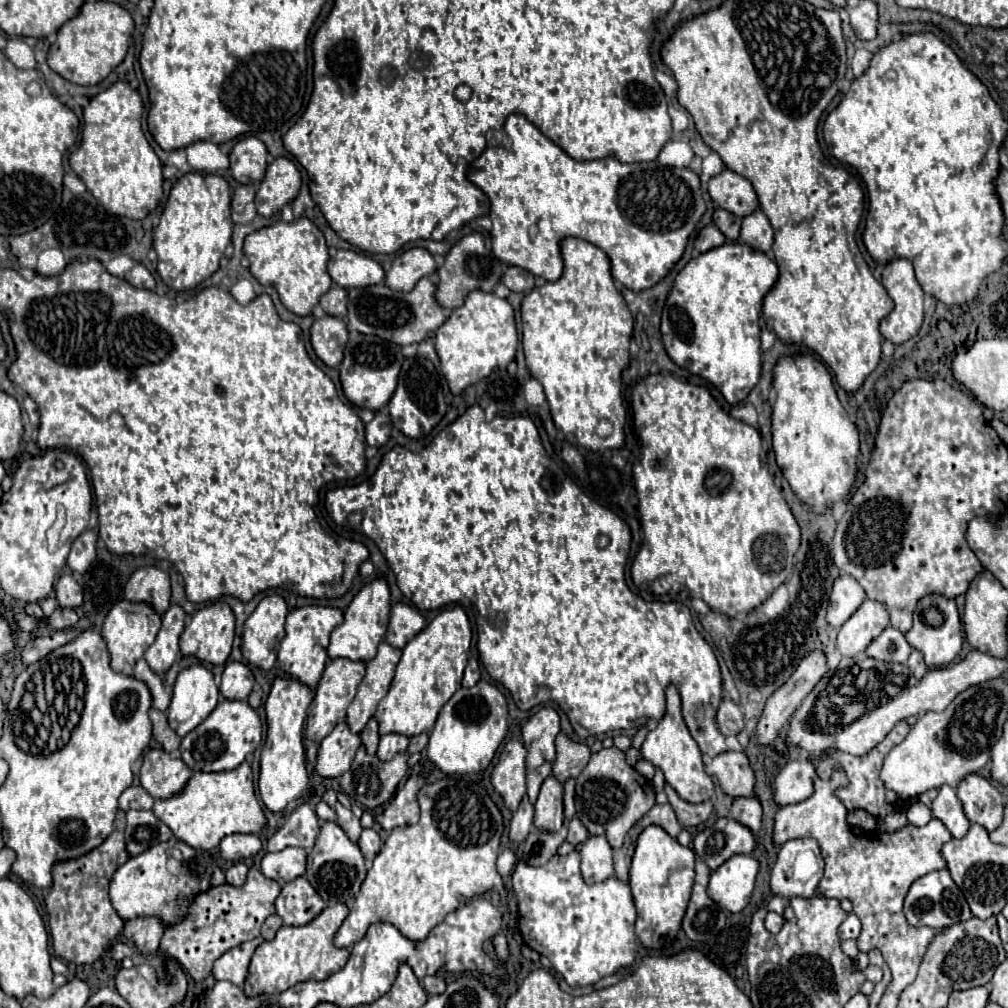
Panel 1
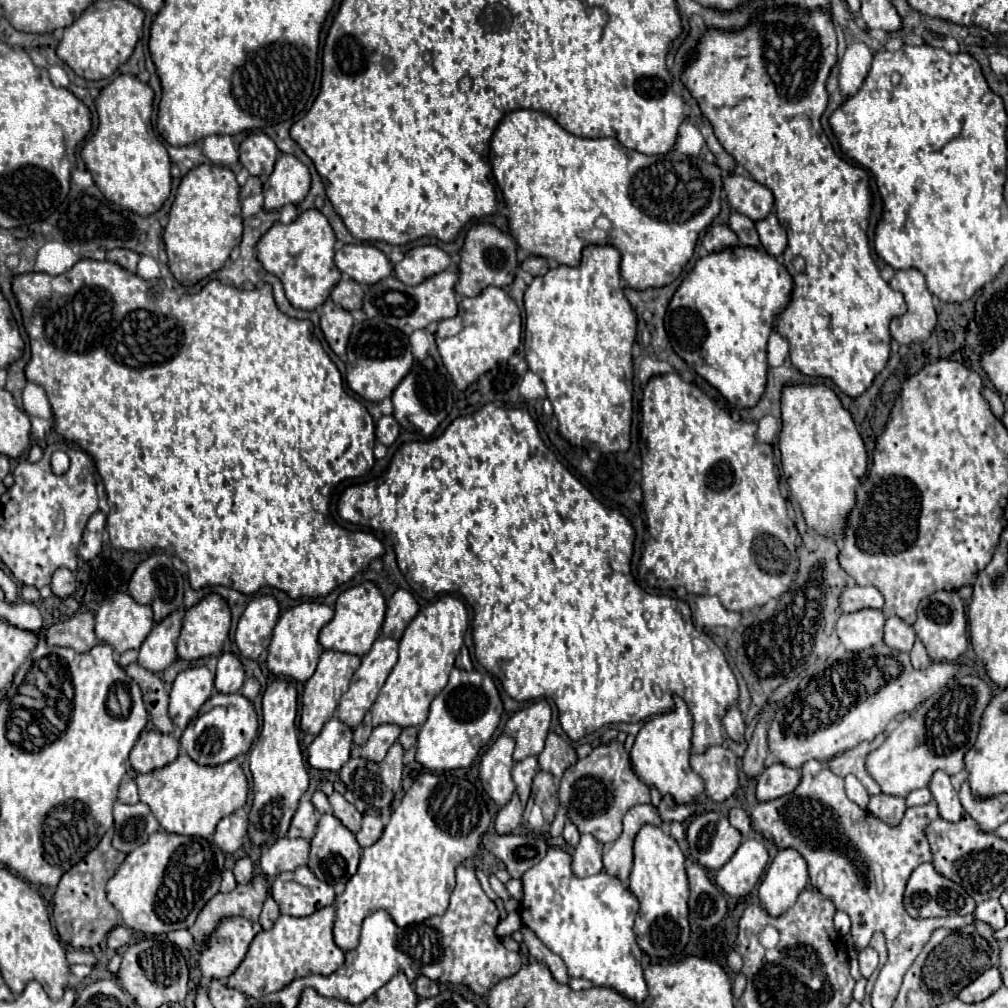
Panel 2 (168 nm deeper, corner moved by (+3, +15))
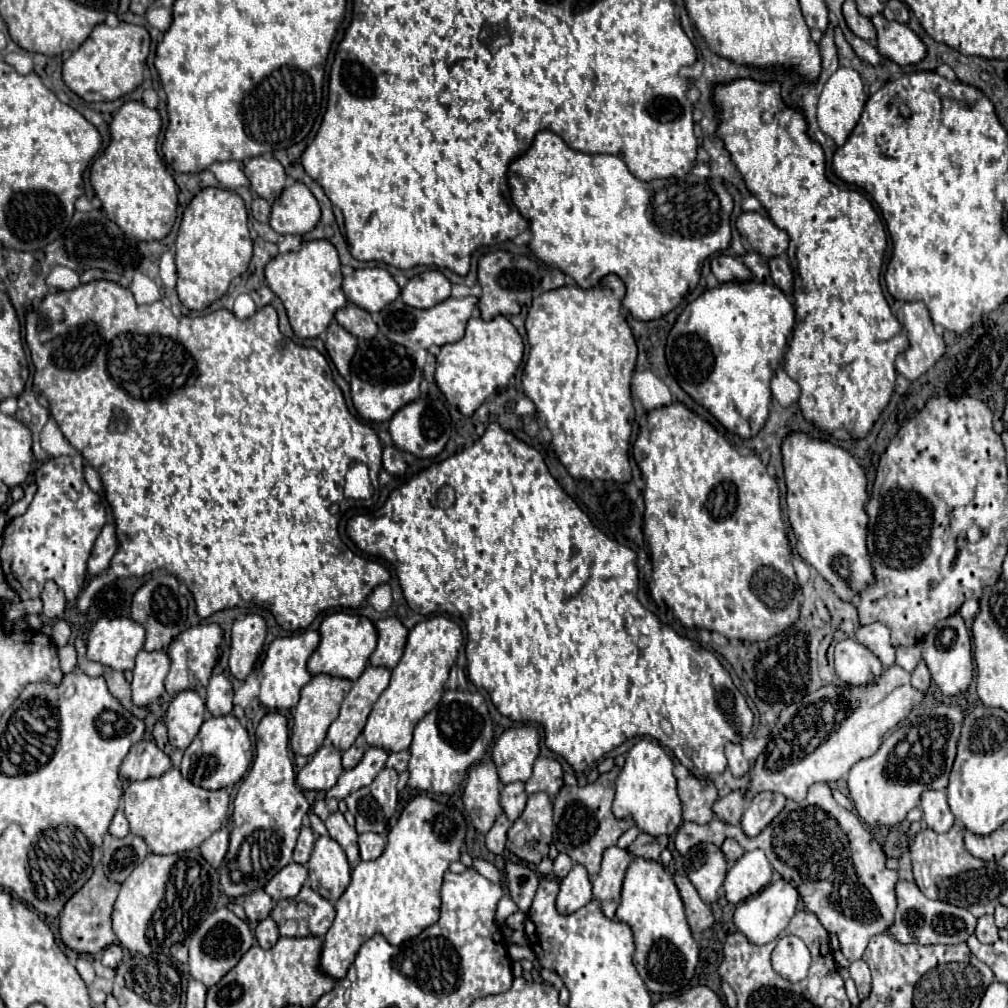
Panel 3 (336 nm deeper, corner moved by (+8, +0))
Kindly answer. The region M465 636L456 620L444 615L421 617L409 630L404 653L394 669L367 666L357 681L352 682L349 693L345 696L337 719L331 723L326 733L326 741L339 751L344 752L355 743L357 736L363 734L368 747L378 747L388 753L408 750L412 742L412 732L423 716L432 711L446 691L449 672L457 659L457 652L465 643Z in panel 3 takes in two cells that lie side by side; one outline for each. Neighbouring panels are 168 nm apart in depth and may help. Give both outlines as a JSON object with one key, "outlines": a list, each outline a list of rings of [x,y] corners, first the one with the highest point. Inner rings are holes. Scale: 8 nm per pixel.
{"outlines":[[[[432,614],[416,622],[409,630],[399,664],[391,670],[389,686],[373,705],[362,731],[368,747],[378,747],[388,753],[409,749],[415,725],[443,698],[450,669],[456,662],[457,652],[465,643],[464,638],[456,620],[444,615]]],[[[367,666],[357,681],[352,682],[345,696],[337,719],[331,723],[326,733],[326,741],[344,752],[362,734],[369,714],[379,696],[390,683],[391,670],[385,667]]]]}

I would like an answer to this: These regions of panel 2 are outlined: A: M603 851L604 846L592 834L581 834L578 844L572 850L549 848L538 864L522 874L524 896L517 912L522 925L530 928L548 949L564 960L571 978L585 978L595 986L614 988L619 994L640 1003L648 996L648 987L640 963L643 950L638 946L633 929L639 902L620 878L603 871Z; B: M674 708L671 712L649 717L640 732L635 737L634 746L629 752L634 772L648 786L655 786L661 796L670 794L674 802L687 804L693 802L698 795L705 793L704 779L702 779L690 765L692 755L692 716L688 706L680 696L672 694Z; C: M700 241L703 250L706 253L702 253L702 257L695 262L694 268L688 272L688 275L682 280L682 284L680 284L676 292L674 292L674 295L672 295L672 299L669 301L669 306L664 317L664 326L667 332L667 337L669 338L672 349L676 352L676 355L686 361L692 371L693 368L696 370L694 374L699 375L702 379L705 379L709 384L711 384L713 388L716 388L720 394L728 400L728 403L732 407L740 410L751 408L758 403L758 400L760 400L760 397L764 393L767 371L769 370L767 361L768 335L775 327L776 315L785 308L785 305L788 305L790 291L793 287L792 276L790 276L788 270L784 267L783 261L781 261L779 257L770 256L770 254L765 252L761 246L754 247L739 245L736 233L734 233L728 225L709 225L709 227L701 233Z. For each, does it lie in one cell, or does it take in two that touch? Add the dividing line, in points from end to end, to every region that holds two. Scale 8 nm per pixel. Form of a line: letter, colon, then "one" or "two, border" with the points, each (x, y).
A: two, border (572, 850), (571, 869), (577, 876), (587, 876), (597, 871), (602, 871)
B: one
C: two, border (738, 245), (733, 244), (706, 253)

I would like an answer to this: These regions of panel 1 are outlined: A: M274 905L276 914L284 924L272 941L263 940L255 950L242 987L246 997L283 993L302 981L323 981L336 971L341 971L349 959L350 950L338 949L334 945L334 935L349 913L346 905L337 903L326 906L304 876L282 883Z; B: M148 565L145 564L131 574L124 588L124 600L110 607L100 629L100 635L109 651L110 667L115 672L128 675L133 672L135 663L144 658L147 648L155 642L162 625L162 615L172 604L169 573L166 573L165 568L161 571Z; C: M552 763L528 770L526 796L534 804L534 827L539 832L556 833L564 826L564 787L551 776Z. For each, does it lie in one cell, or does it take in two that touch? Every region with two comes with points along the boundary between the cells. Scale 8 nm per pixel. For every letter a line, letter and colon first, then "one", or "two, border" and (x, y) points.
A: two, border (326, 907), (305, 924), (284, 924)
B: two, border (124, 600), (146, 602), (161, 616)
C: two, border (550, 776), (540, 784), (534, 803)

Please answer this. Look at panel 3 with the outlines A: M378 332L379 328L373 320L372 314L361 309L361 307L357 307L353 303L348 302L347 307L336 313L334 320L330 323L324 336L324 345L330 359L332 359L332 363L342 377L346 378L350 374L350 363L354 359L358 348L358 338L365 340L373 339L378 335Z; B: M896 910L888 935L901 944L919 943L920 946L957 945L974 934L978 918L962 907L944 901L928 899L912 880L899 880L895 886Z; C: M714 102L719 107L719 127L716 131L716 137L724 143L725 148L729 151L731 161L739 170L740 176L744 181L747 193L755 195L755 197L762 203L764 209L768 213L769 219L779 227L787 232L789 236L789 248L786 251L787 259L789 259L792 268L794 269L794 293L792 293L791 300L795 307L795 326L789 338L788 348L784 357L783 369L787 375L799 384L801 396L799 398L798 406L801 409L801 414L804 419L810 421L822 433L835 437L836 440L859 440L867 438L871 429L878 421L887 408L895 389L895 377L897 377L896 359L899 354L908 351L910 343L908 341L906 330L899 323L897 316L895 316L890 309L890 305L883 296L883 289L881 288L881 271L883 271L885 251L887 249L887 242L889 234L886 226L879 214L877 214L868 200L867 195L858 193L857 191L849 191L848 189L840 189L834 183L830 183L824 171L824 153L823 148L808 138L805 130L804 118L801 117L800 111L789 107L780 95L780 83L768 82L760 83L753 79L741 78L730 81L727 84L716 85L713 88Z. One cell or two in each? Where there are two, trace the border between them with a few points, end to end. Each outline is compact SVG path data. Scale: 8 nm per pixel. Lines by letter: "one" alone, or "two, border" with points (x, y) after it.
A: two, border (335, 319), (339, 325), (357, 338)
B: one
C: one

